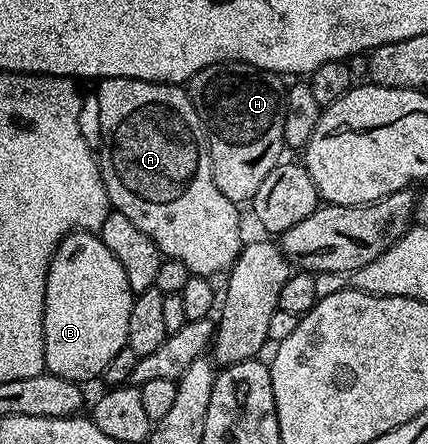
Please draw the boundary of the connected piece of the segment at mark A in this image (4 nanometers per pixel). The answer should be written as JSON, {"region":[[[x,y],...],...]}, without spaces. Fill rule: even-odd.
{"region":[[[104,78],[98,83],[99,86],[99,146],[97,142],[97,161],[99,164],[99,175],[103,177],[107,199],[110,200],[114,213],[126,216],[141,232],[145,232],[153,240],[153,244],[163,258],[181,260],[185,268],[189,268],[195,276],[216,276],[230,271],[231,265],[235,263],[235,257],[245,245],[243,230],[239,227],[240,207],[230,202],[217,188],[211,171],[211,157],[207,151],[207,134],[203,130],[201,120],[193,108],[190,96],[186,89],[175,84],[164,84],[162,82],[142,82],[132,78]]]}

